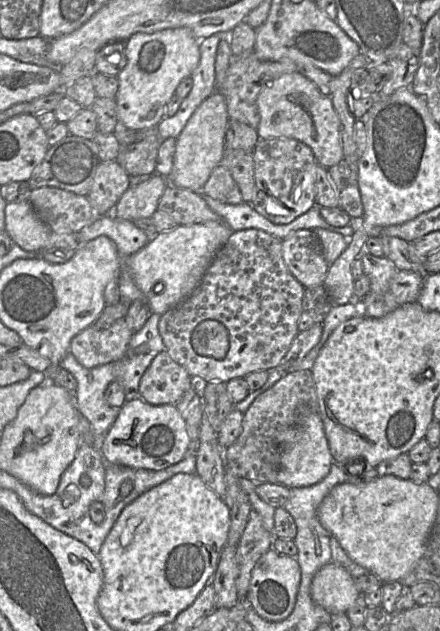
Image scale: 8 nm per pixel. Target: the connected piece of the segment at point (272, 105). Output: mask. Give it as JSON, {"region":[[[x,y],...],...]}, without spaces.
{"region":[[[299,71],[283,74],[268,83],[258,94],[256,105],[260,114],[259,139],[287,137],[301,141],[311,148],[317,163],[325,168],[343,159],[340,119],[332,100]]]}

